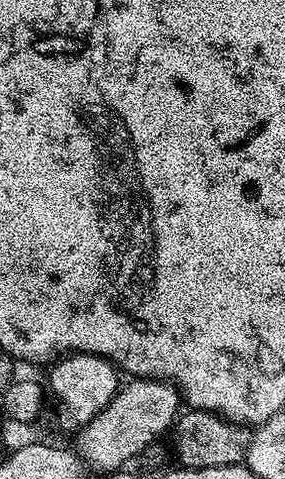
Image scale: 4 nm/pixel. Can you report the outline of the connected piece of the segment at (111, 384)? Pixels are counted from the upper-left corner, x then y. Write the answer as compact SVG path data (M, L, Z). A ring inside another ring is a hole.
M71 354L61 356L48 367L47 390L57 397L57 422L65 430L76 432L104 410L105 405L117 395L118 367L105 358L94 354Z

